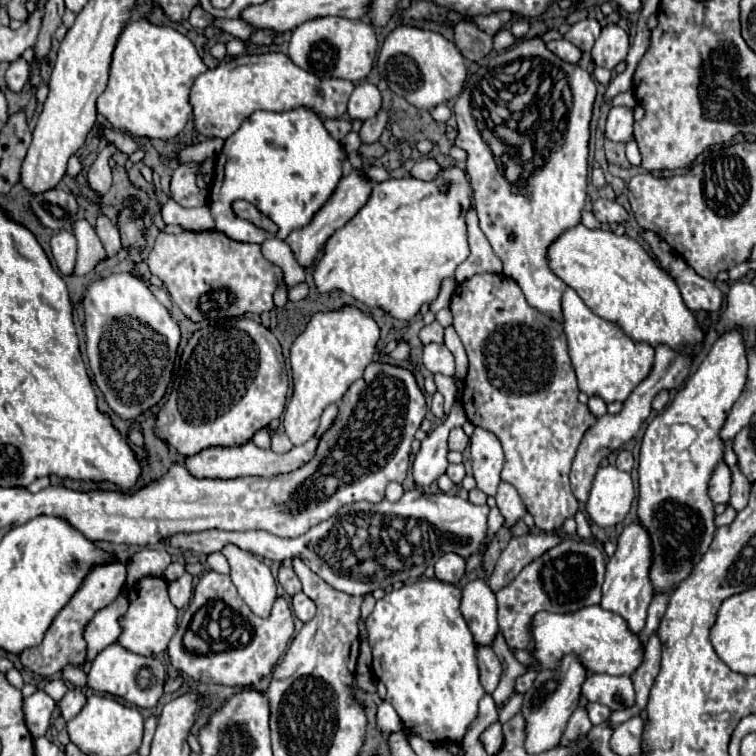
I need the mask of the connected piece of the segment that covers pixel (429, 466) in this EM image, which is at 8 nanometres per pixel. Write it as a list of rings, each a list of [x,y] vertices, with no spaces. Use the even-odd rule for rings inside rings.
[[[456,401],[452,405],[450,415],[422,441],[420,451],[416,453],[416,459],[412,463],[412,475],[418,487],[432,485],[448,467],[448,431],[452,427],[462,427],[466,421],[466,415],[462,411],[462,405]]]

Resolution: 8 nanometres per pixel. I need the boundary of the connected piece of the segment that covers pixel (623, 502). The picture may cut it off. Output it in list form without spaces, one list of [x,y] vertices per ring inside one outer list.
[[[614,465],[596,471],[586,503],[586,515],[598,527],[614,527],[632,507],[634,485],[630,473]]]

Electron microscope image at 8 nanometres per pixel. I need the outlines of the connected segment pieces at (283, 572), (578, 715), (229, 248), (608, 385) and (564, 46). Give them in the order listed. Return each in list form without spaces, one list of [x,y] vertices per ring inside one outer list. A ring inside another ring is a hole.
[[[282,565],[282,567],[280,567],[280,573],[278,573],[278,581],[280,581],[280,585],[282,585],[284,591],[291,597],[302,591],[300,579],[298,579],[296,573],[292,571],[292,567],[284,567],[284,565]]]
[[[578,707],[572,713],[570,721],[568,721],[568,727],[566,727],[566,731],[564,731],[562,739],[560,739],[560,747],[564,747],[564,743],[576,741],[580,735],[586,735],[590,729],[592,729],[592,723],[590,723],[590,719],[586,715],[586,709],[584,707]]]
[[[184,231],[180,235],[160,233],[156,237],[152,251],[148,253],[146,263],[150,267],[150,273],[162,279],[172,301],[194,323],[200,323],[204,319],[238,319],[246,313],[260,315],[264,311],[270,311],[274,307],[272,295],[284,277],[278,265],[264,259],[258,243],[240,243],[218,231],[200,231],[200,233]]]
[[[570,287],[564,291],[562,297],[562,313],[568,351],[578,377],[580,391],[588,397],[596,395],[604,399],[604,403],[624,403],[634,391],[634,387],[648,377],[654,363],[654,349],[646,343],[638,343],[626,337],[626,333],[616,323],[592,313],[586,303],[578,297],[578,293]]]
[[[566,39],[550,41],[550,43],[546,43],[546,45],[548,45],[548,49],[550,49],[554,55],[558,55],[560,59],[564,59],[566,63],[578,63],[580,57],[582,57],[582,51],[580,51],[576,45],[572,45],[570,41],[566,41]]]

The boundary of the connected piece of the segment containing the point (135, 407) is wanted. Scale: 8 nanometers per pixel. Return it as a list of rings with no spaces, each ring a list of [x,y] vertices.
[[[130,273],[94,281],[84,297],[86,355],[94,381],[110,409],[124,421],[138,419],[166,393],[172,377],[180,327],[146,283]]]

